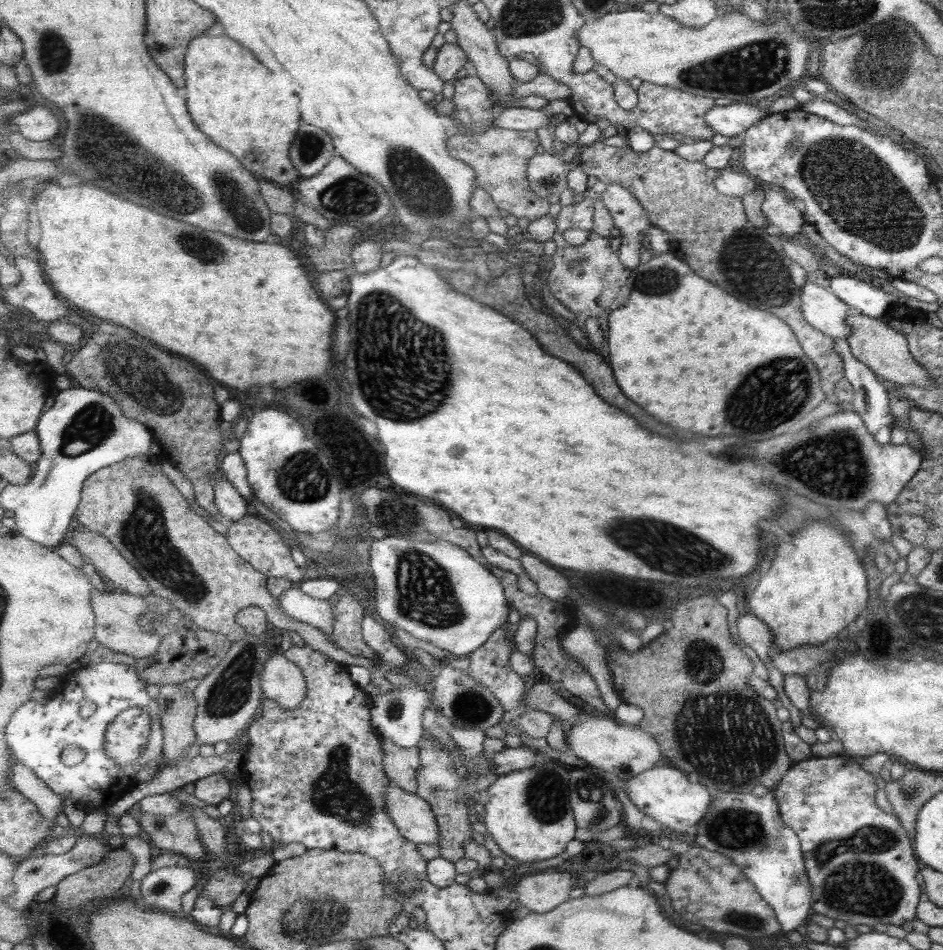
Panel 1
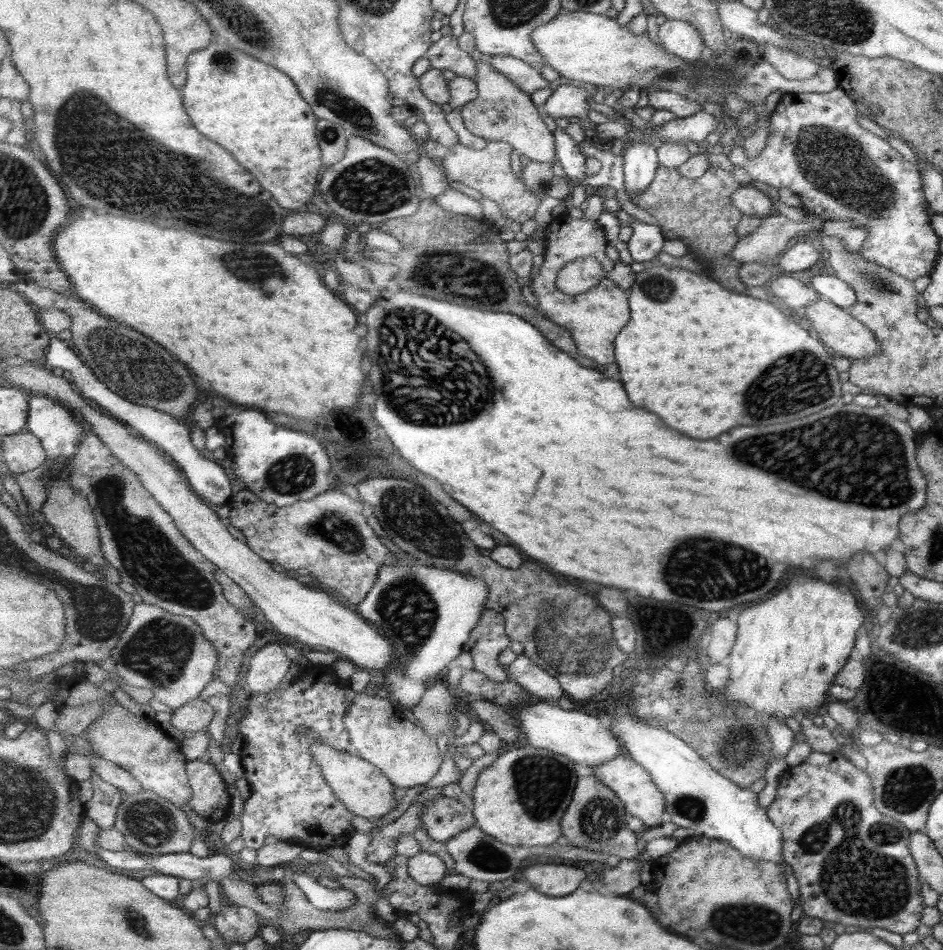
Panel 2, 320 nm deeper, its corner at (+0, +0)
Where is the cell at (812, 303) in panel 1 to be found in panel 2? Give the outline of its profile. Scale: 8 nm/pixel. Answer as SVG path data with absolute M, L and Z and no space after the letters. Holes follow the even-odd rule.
M779 276L773 282L767 282L767 288L781 298L783 302L787 302L791 309L799 310L801 307L812 303L815 299L821 298L810 285L805 285L801 280L795 278L787 278L787 276Z

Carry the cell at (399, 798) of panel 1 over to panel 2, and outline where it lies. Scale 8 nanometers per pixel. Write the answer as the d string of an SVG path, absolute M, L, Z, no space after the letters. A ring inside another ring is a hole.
M321 743L316 744L312 753L315 754L316 762L320 763L324 777L328 779L328 783L336 791L340 801L355 815L373 821L395 810L398 803L395 784L389 780L383 770L377 768L372 762L361 758L359 754L352 755Z

